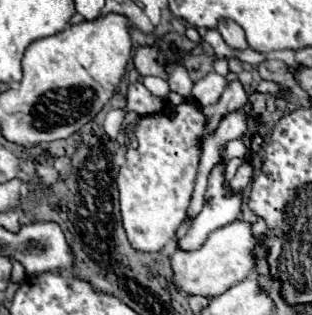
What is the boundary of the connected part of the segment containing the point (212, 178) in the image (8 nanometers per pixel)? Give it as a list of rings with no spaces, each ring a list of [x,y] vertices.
[[[219,161],[211,169],[203,209],[193,219],[187,235],[179,239],[179,249],[199,249],[211,231],[241,219],[241,193],[231,193],[231,187],[225,181],[225,165],[225,161]]]

